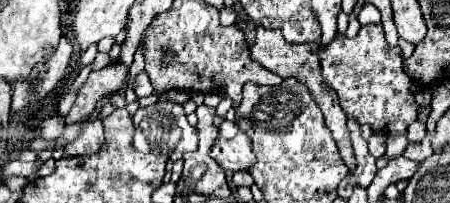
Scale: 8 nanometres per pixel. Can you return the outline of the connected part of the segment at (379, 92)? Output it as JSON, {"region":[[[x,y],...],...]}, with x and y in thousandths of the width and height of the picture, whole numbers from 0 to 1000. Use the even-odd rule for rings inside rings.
{"region":[[[802,128],[789,187],[749,167],[744,207],[736,207],[727,246],[713,246],[709,286],[718,384],[749,453],[771,571],[784,571],[802,611],[820,611],[838,660],[900,660],[904,621],[927,591],[927,512],[909,443],[913,384],[891,325],[891,236],[860,227],[847,128]]]}

